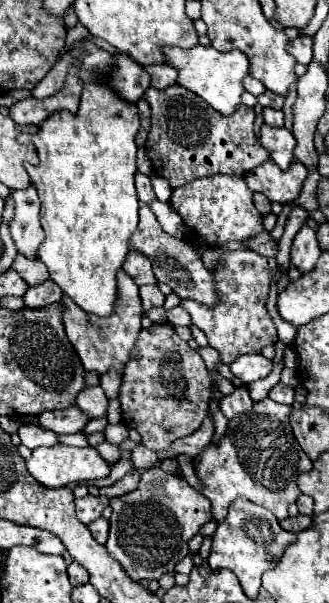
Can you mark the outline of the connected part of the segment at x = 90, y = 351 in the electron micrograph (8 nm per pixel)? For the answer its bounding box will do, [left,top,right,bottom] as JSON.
[63,271,143,375]

